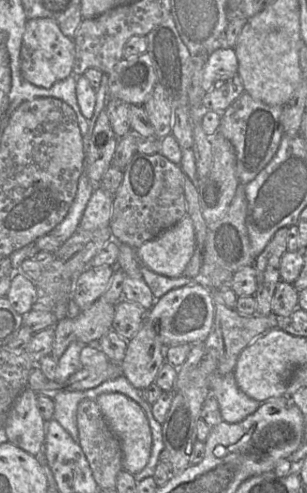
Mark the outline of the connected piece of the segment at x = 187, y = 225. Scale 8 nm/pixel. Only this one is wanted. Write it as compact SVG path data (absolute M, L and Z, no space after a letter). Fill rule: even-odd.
M184 216L172 227L136 249L138 258L153 272L170 277L183 276L196 248L193 222Z

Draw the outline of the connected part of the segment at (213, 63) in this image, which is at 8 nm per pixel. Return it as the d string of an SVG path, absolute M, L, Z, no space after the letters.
M216 48L209 53L203 69L202 87L211 90L224 77L237 74L238 60L233 48Z

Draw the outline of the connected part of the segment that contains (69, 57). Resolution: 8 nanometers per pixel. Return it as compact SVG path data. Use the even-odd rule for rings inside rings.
M51 18L27 20L20 50L20 71L24 80L38 87L50 88L73 74L74 60L74 41L62 33L57 21Z

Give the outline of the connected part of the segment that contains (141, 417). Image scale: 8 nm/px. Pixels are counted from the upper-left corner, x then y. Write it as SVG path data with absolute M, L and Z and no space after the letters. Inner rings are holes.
M119 392L100 394L95 402L110 429L120 441L123 451L123 469L132 475L140 472L148 463L152 448L152 433L144 411L135 401Z

